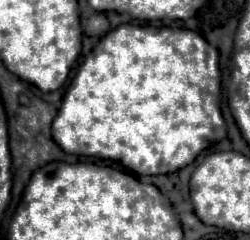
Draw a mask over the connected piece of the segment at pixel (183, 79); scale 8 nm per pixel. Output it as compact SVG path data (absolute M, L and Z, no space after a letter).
M121 24L115 30L111 30L97 46L95 50L85 58L85 62L81 64L77 76L73 78L67 87L63 106L55 118L55 142L69 154L79 154L79 156L97 156L97 158L105 158L105 160L115 160L121 162L125 168L129 168L135 174L171 174L177 172L179 168L191 164L195 160L195 156L199 152L203 152L205 148L209 148L218 136L218 142L226 137L225 119L220 108L224 100L221 92L221 74L220 74L220 54L219 51L210 45L206 39L193 32L193 30L181 30L181 28L156 28L152 26L131 26L131 24Z

